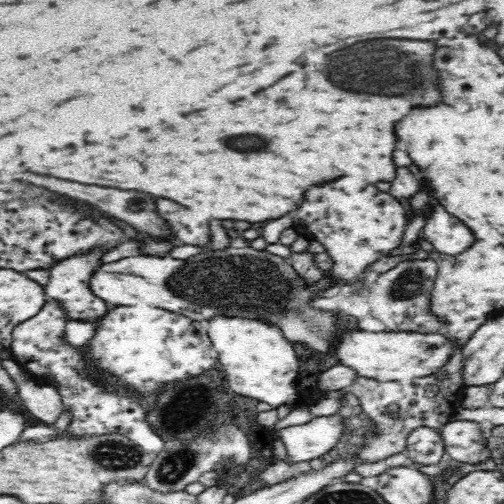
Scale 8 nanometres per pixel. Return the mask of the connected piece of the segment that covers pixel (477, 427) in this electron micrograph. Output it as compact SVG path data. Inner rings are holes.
M456 420L439 429L447 459L470 464L488 460L490 454L482 426L477 422Z

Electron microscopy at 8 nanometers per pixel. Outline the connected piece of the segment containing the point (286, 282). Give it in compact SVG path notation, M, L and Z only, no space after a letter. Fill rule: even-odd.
M241 244L226 250L208 250L186 260L178 259L173 253L162 256L140 254L115 262L102 262L90 273L87 282L91 293L108 304L156 304L203 322L214 315L254 318L254 314L262 314L262 318L272 318L270 321L274 321L290 341L304 343L320 354L328 353L330 346L337 341L334 340L338 336L334 326L336 314L330 309L315 309L310 304L316 294L332 285L324 275L316 286L306 288L286 258Z

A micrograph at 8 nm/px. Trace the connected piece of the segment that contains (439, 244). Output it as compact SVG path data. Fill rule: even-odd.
M436 206L434 214L428 214L428 222L424 218L422 238L424 240L428 238L428 242L434 246L436 252L446 256L456 256L462 250L466 250L470 242L474 242L470 230L466 230L466 226L458 222L458 218L446 214L442 206Z

